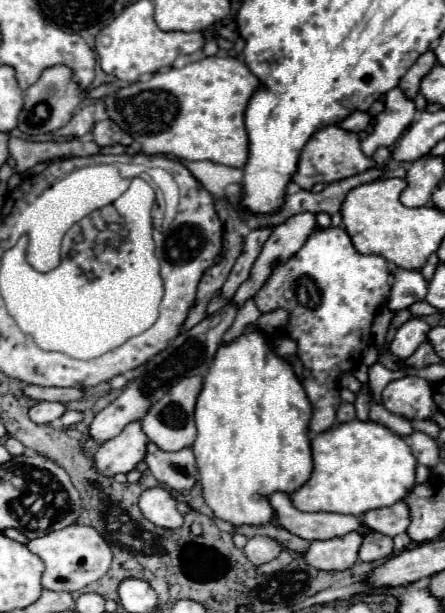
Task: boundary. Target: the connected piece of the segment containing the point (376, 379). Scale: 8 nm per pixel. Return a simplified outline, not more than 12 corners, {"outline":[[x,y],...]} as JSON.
{"outline":[[380,361],[368,367],[370,389],[376,401],[384,385],[396,377],[406,377],[408,371],[392,371]]}

